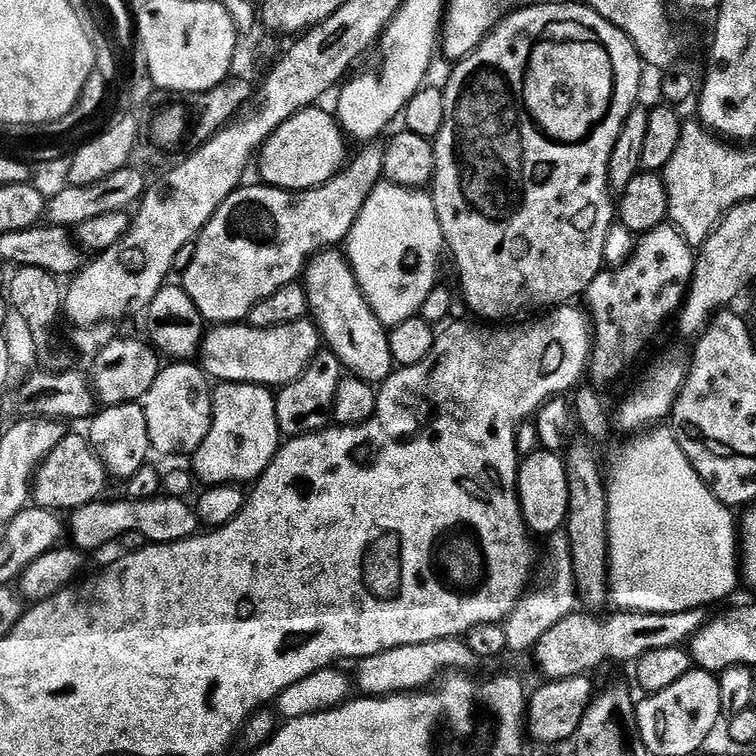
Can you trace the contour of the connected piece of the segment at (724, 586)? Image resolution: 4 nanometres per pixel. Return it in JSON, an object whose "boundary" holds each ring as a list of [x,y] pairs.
{"boundary":[[[656,426],[643,434],[636,434],[632,440],[616,456],[612,468],[616,472],[607,473],[606,487],[608,490],[608,595],[611,603],[622,612],[685,612],[695,608],[707,609],[708,604],[716,604],[719,600],[727,601],[730,596],[728,580],[732,584],[740,584],[742,572],[738,567],[738,520],[733,509],[724,505],[717,496],[702,482],[702,478],[694,470],[694,466],[686,458],[682,446],[678,446],[676,435],[671,427]]]}

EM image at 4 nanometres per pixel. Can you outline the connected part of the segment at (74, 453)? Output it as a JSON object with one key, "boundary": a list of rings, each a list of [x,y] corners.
{"boundary":[[[69,434],[50,450],[50,454],[36,469],[32,482],[32,500],[35,507],[51,509],[57,514],[71,513],[74,508],[92,504],[105,495],[104,487],[110,483],[108,471],[96,457],[96,451],[83,435]]]}

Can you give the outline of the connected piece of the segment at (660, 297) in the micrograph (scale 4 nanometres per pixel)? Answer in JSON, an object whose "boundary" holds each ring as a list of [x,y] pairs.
{"boundary":[[[665,222],[654,230],[643,233],[637,240],[640,241],[636,244],[636,256],[630,257],[621,268],[616,268],[613,272],[602,270],[594,282],[590,282],[586,293],[586,311],[594,329],[590,380],[592,376],[591,383],[596,386],[614,383],[647,350],[648,343],[659,334],[660,327],[683,309],[684,297],[692,285],[697,253],[687,244],[678,228]]]}

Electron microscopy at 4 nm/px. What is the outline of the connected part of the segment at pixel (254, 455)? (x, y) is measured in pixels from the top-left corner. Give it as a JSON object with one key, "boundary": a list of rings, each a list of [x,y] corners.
{"boundary":[[[220,382],[215,385],[212,402],[212,425],[205,441],[190,456],[191,471],[204,486],[251,485],[270,466],[282,443],[273,389],[262,384]]]}

